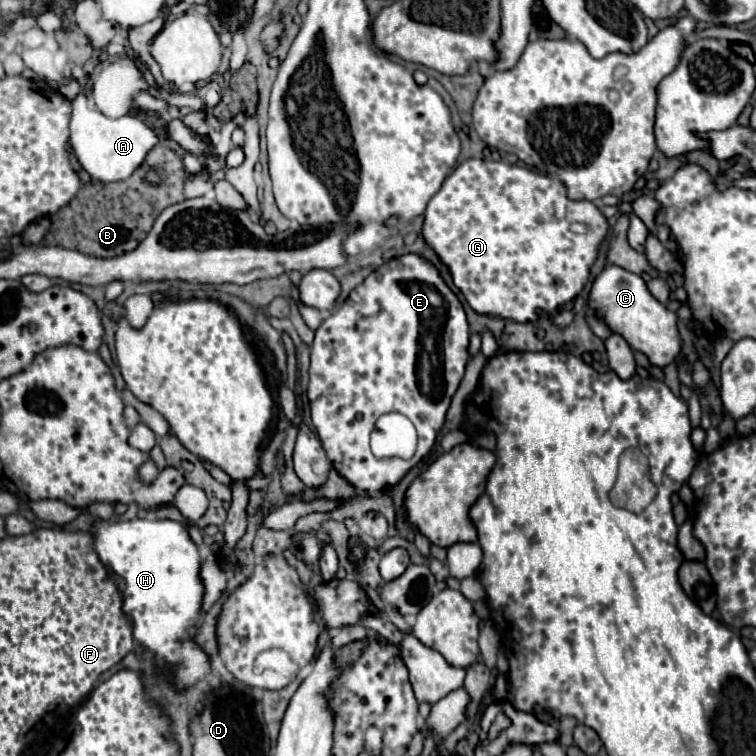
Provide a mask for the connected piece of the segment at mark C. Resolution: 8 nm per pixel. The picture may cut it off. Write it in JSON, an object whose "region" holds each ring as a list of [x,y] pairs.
{"region":[[[613,264],[607,266],[593,282],[591,308],[615,334],[621,334],[633,350],[643,352],[653,366],[665,368],[681,354],[683,342],[677,330],[677,314],[649,294],[641,276]]]}

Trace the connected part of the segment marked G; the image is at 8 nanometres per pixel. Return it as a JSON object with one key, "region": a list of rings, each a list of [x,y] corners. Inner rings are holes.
{"region":[[[469,158],[469,160],[461,162],[453,170],[453,174],[445,178],[443,186],[439,188],[439,192],[429,200],[427,210],[425,210],[425,220],[423,220],[423,240],[439,256],[439,260],[449,268],[453,284],[461,290],[461,294],[465,296],[467,304],[477,314],[493,316],[493,318],[501,318],[501,320],[513,320],[513,322],[521,322],[521,324],[523,322],[535,322],[535,320],[539,320],[541,318],[539,312],[549,312],[549,314],[559,312],[567,302],[571,302],[583,290],[583,286],[589,280],[591,266],[597,260],[599,246],[605,240],[607,232],[609,232],[609,224],[607,224],[607,218],[603,216],[603,212],[599,210],[599,206],[595,202],[589,202],[589,200],[581,200],[581,202],[569,200],[567,198],[567,188],[565,188],[565,184],[561,180],[551,178],[547,174],[541,174],[541,172],[535,172],[535,170],[529,170],[525,166],[507,164],[507,162],[501,162],[501,160],[499,162],[495,162],[495,160],[483,160],[483,158]],[[569,222],[585,222],[589,226],[589,232],[583,234],[583,236],[571,234],[569,232]]]}

